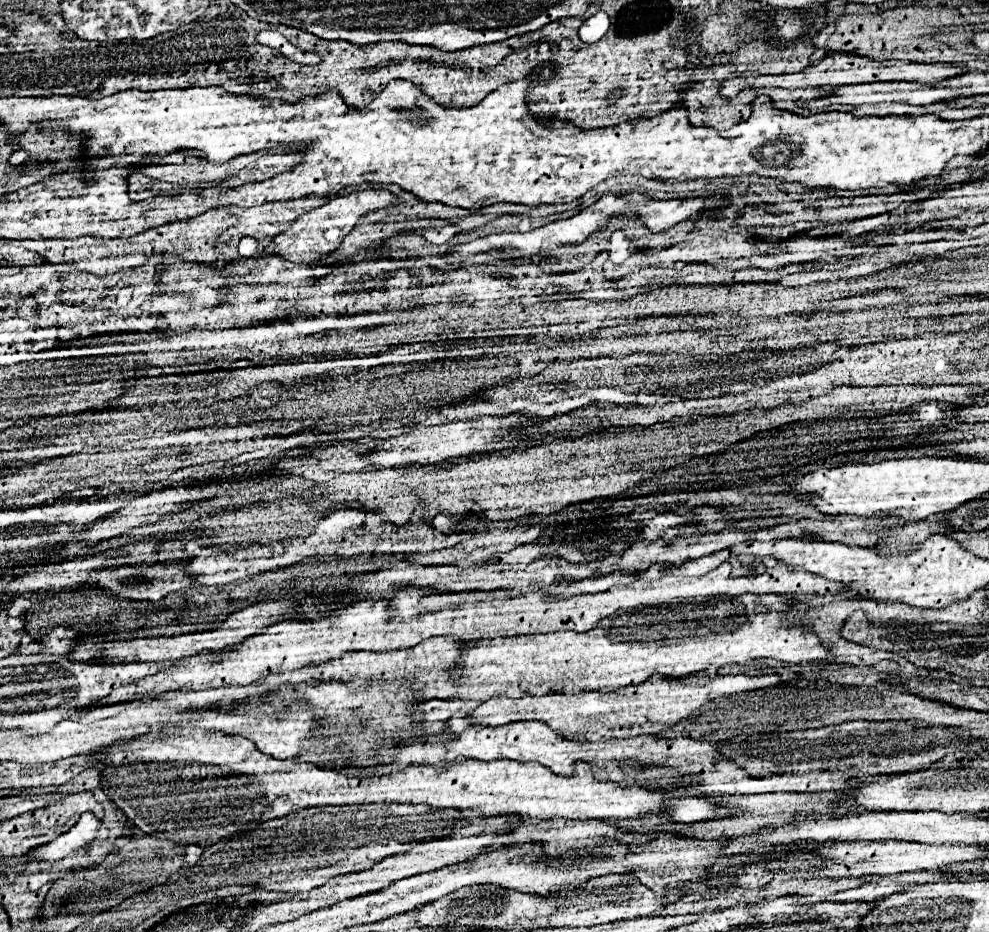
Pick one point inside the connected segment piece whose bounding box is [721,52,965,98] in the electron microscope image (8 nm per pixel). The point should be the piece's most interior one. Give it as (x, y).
(837, 69)

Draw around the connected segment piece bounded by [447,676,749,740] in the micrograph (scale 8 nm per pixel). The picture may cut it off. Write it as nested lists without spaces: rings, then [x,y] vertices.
[[[653,676],[637,688],[623,688],[617,692],[601,690],[583,690],[575,694],[553,692],[545,696],[525,694],[523,698],[503,698],[497,696],[483,702],[469,716],[455,713],[447,722],[450,730],[461,734],[469,724],[483,726],[501,726],[515,720],[541,720],[547,722],[555,732],[565,734],[567,738],[593,738],[593,734],[608,734],[608,738],[631,738],[638,735],[657,735],[673,728],[679,722],[685,722],[695,710],[713,702],[717,698],[739,696],[749,690],[747,678],[741,676],[685,676],[685,678],[663,678]]]

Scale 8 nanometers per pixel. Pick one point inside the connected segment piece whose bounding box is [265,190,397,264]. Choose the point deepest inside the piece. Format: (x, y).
(320, 231)

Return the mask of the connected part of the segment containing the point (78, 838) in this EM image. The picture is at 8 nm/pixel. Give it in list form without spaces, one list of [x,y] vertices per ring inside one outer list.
[[[85,812],[85,814],[81,814],[79,822],[77,822],[69,832],[57,836],[57,838],[51,840],[49,844],[31,848],[31,850],[25,854],[27,864],[31,864],[31,862],[57,864],[57,862],[61,862],[63,858],[67,858],[67,856],[71,856],[71,854],[83,850],[85,846],[89,846],[99,828],[101,828],[101,820],[95,818],[93,812]]]

